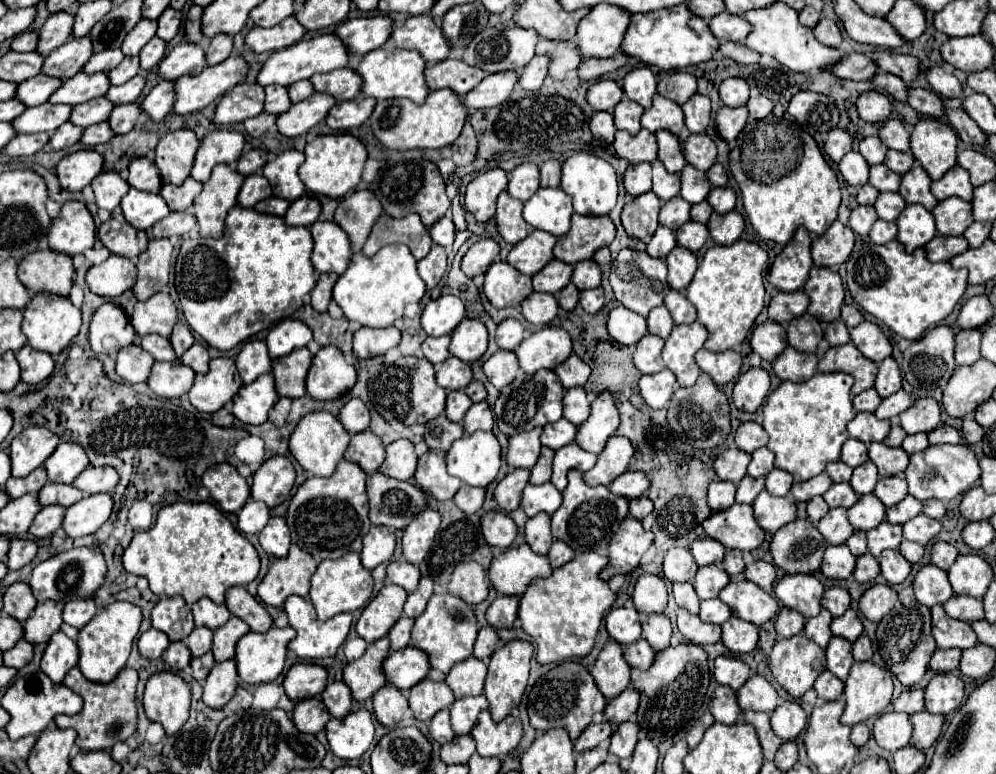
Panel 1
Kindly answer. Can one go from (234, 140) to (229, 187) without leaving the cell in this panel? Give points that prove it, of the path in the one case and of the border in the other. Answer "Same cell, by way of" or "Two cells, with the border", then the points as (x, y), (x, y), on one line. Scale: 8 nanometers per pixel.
Two cells, with the border (202, 183), (205, 183), (207, 182), (207, 180), (209, 180), (213, 168), (216, 165), (228, 164), (235, 166)

